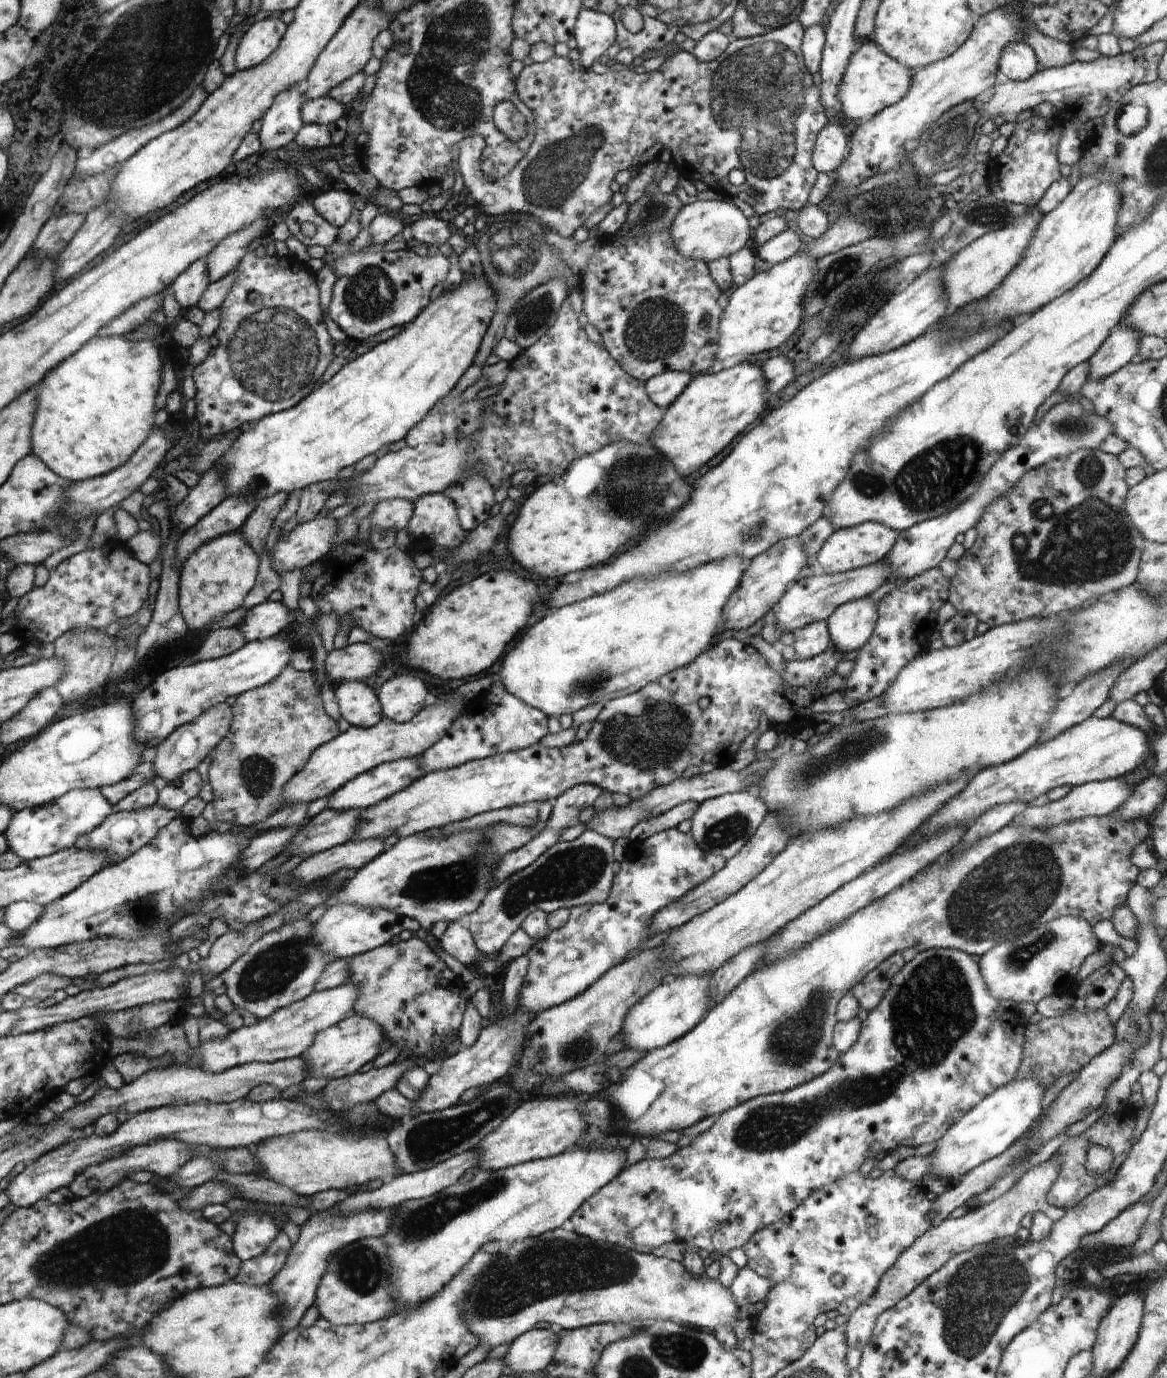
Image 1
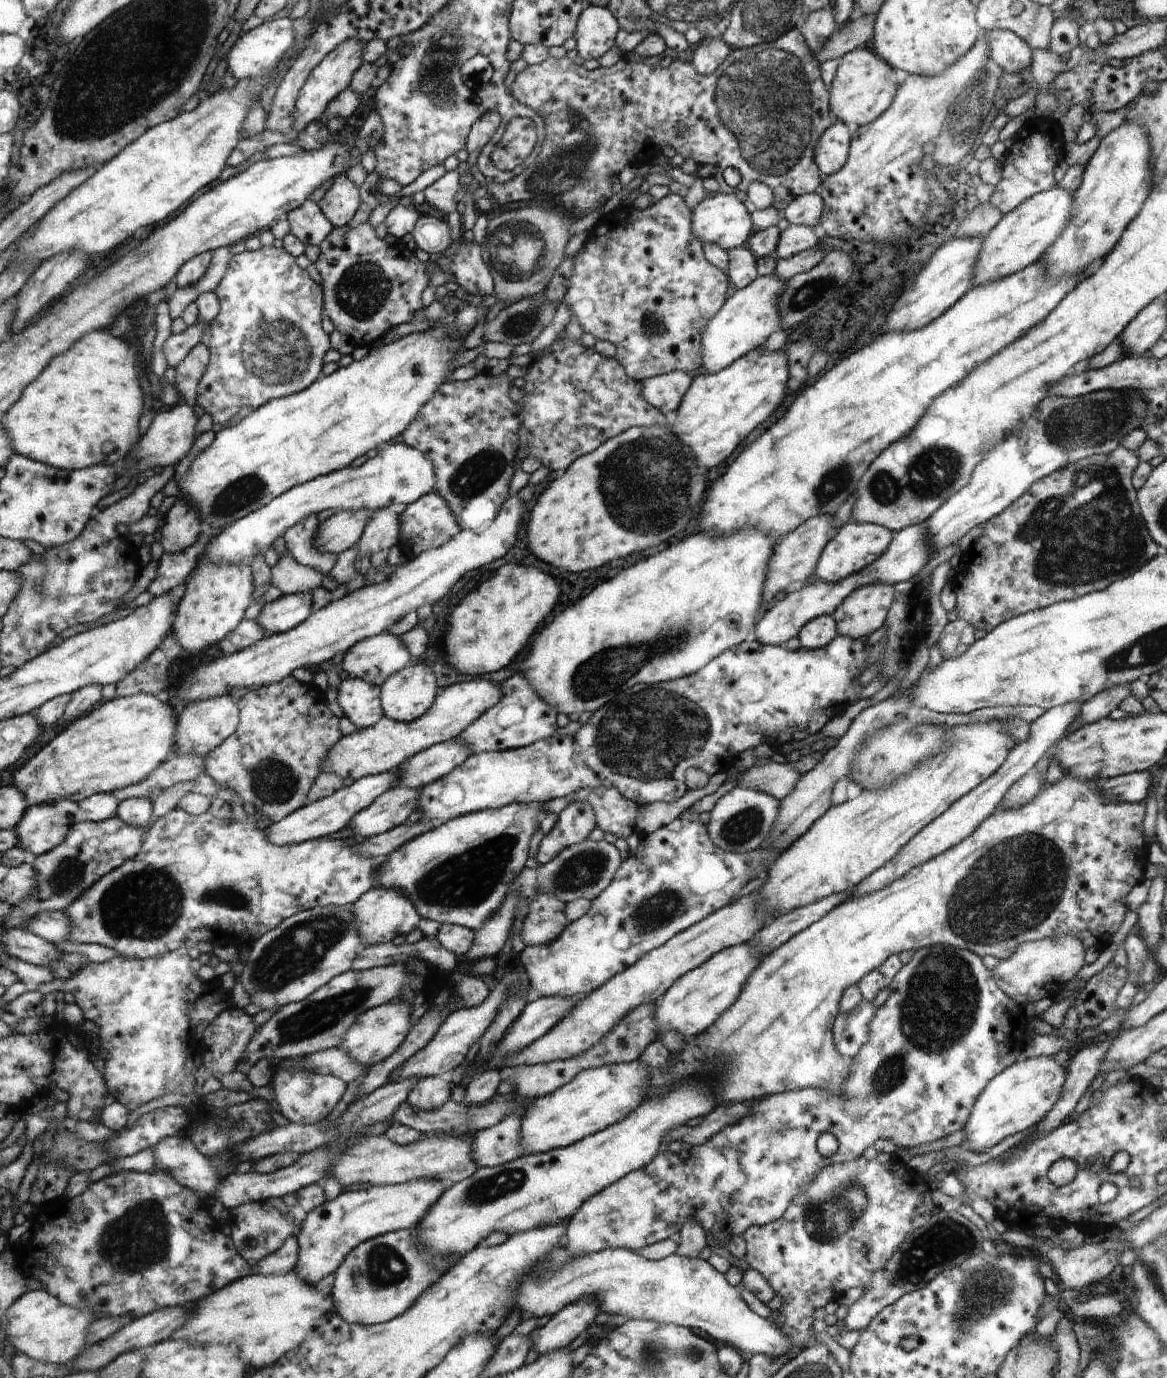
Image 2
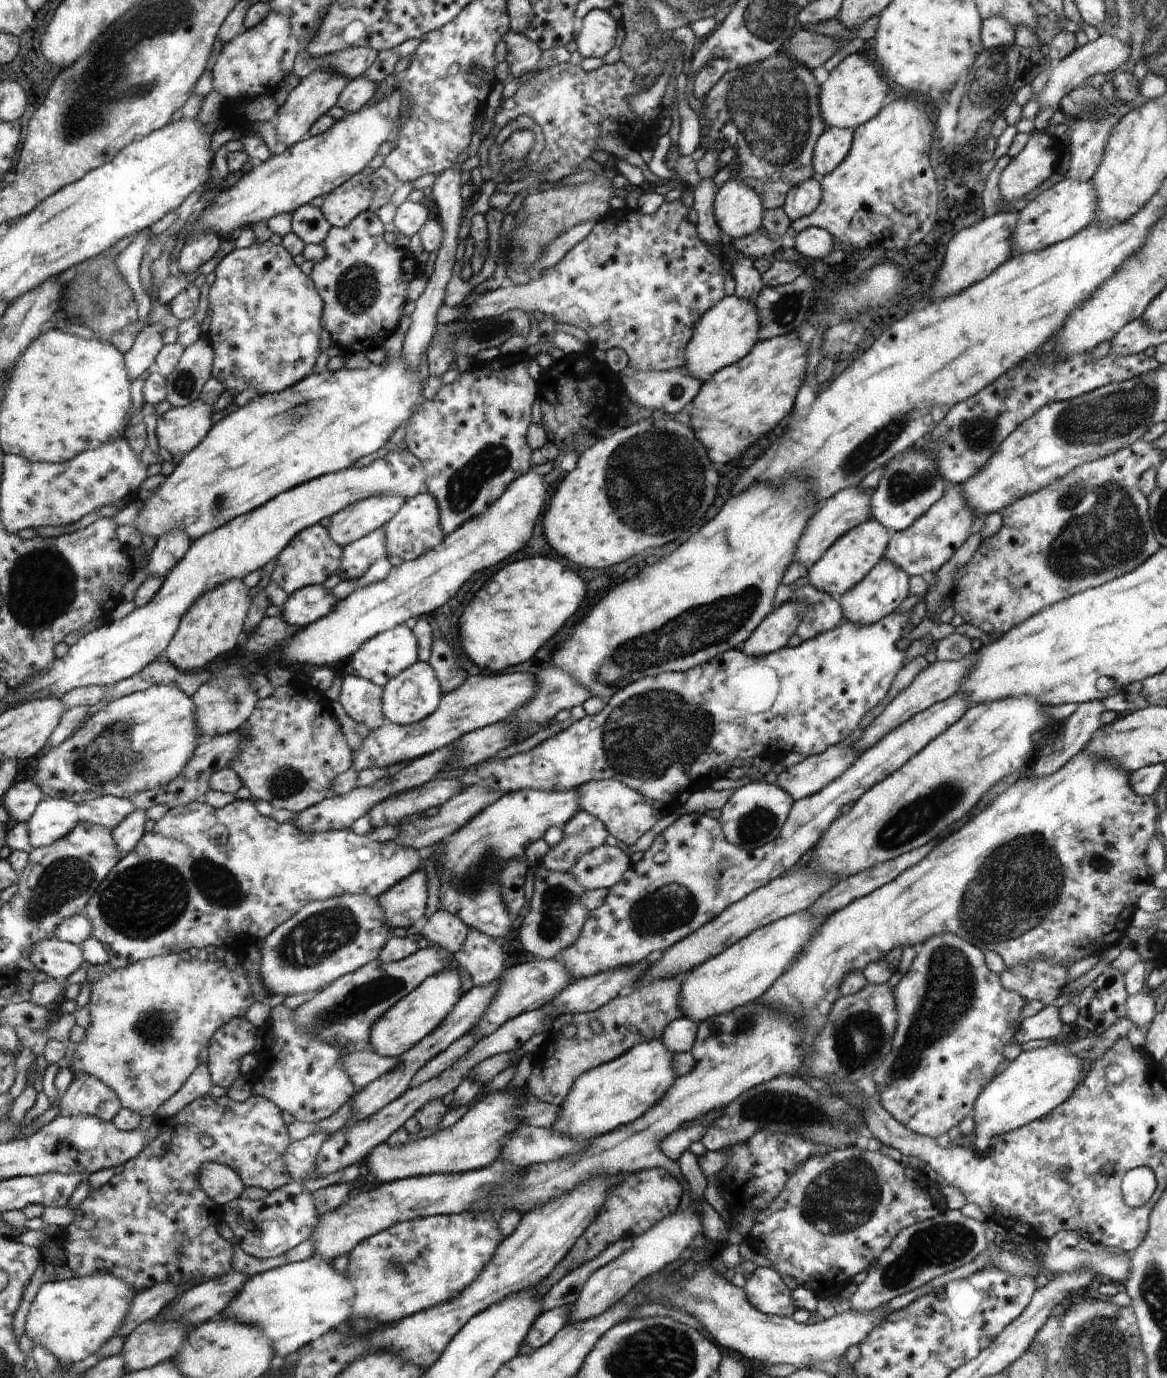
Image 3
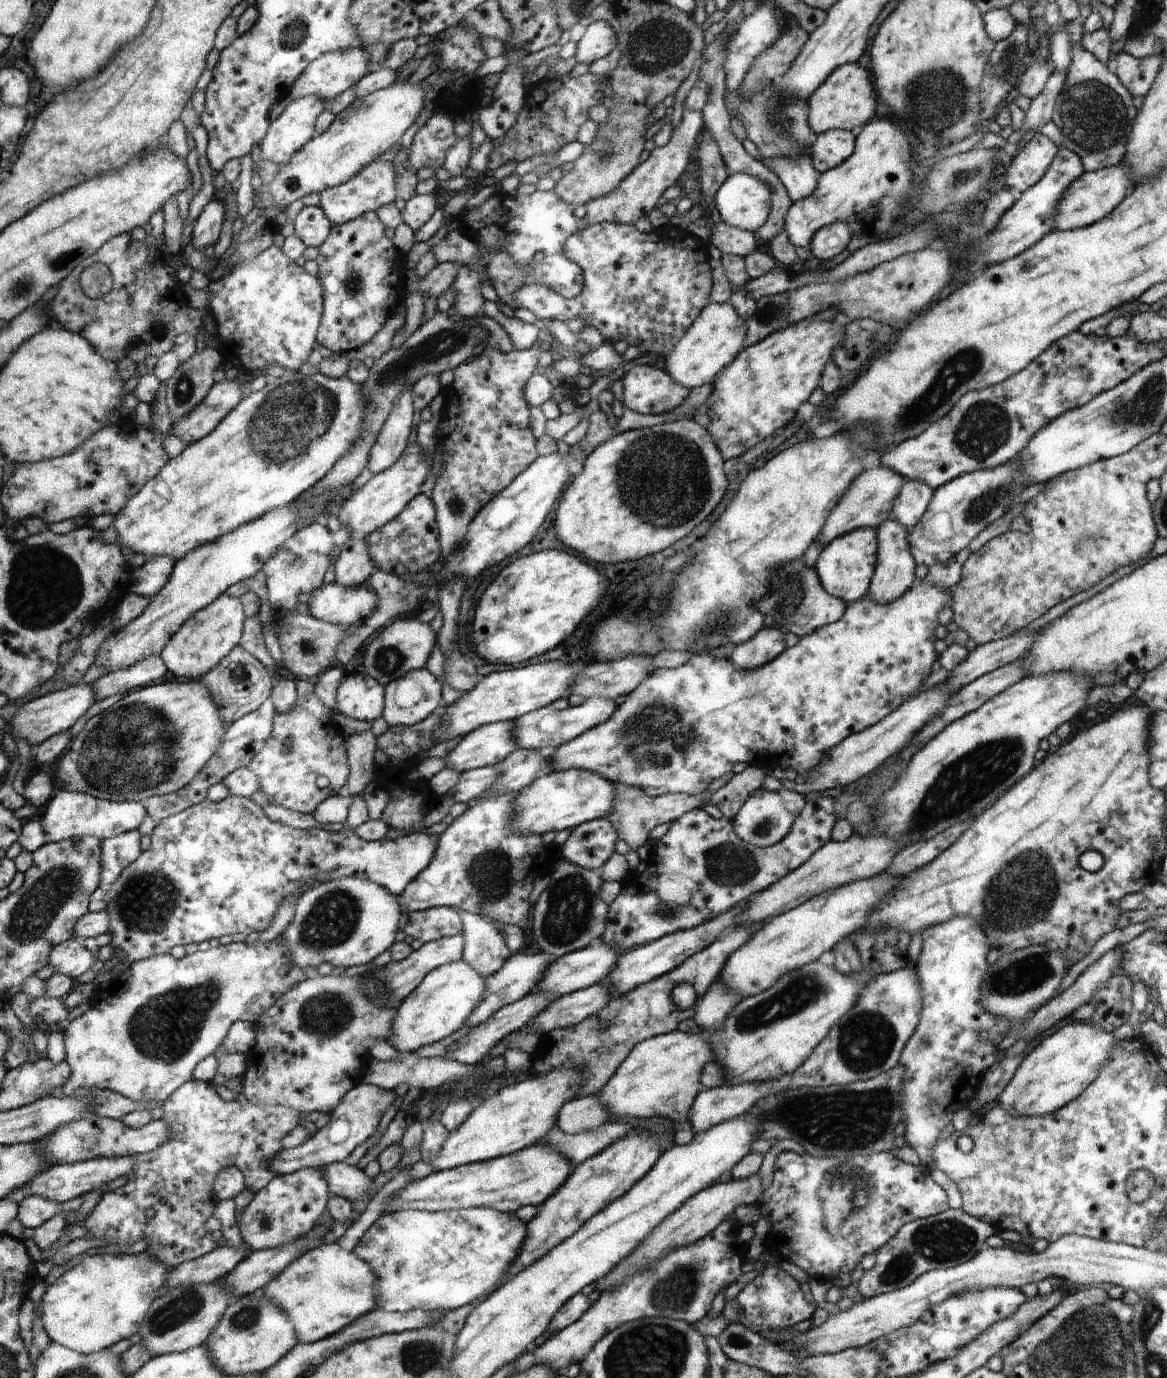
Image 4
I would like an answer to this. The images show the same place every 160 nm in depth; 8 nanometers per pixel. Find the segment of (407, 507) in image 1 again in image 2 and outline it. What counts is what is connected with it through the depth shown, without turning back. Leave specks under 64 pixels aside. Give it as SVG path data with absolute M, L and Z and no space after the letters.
M388 509L375 510L358 543L359 552L371 556L380 550L388 550L399 544L400 533L401 520L398 513Z

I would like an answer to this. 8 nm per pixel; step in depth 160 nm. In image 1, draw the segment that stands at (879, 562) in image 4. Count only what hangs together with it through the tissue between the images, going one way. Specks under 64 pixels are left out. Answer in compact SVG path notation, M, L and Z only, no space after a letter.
M869 596L841 604L825 620L832 646L842 654L860 650L870 640L877 618L877 602Z

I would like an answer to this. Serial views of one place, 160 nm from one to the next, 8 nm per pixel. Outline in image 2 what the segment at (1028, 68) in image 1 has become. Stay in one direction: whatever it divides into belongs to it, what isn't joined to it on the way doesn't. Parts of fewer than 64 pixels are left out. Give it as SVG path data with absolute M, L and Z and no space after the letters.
M994 29L984 32L982 37L989 40L989 56L1004 72L1022 72L1031 66L1031 48L1017 34L1006 29Z

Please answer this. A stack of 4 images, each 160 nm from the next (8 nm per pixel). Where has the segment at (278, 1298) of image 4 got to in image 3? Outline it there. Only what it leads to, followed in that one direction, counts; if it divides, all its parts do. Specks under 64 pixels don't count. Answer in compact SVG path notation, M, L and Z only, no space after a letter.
M310 1256L304 1262L290 1262L286 1265L255 1275L244 1284L243 1290L226 1306L223 1316L226 1320L238 1320L242 1324L254 1324L273 1341L278 1356L293 1355L303 1347L328 1335L334 1328L340 1327L353 1319L353 1308L357 1302L357 1288L345 1273L335 1270L330 1260L320 1256Z

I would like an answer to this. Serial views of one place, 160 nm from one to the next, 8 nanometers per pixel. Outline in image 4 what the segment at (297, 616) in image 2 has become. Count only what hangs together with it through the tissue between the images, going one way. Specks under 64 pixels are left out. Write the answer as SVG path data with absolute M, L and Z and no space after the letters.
M338 583L323 584L320 588L309 594L308 610L309 614L318 620L345 626L346 628L354 628L363 624L372 614L377 605L377 594L367 587L367 584L346 587Z

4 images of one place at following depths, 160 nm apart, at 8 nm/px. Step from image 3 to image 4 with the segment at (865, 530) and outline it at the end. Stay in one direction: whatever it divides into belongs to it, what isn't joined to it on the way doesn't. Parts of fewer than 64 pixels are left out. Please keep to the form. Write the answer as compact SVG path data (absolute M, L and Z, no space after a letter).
M872 528L856 529L829 542L819 552L814 570L827 593L852 602L867 596L877 557L877 530Z

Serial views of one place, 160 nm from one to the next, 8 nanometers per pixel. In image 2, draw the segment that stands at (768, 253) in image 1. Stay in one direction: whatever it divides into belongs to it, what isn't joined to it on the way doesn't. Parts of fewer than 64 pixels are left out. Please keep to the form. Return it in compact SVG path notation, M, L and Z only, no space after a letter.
M789 225L780 233L774 258L787 259L818 245L820 240L810 227L804 225Z

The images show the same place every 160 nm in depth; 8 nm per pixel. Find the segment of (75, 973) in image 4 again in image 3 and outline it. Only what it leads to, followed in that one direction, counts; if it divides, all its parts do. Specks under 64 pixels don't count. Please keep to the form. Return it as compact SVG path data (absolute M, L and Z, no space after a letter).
M42 940L35 945L30 961L39 973L45 973L51 979L62 984L84 962L80 946L57 940Z

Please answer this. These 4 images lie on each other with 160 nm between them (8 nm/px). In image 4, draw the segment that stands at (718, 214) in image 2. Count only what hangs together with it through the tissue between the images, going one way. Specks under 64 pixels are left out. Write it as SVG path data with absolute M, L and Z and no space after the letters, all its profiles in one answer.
M748 173L729 175L714 197L722 222L756 232L772 210L772 186Z

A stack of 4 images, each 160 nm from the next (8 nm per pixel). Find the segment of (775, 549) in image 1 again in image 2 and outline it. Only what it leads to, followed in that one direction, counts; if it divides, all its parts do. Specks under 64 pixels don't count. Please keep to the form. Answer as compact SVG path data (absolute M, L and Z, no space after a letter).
M822 515L808 519L802 523L796 531L789 532L778 542L778 556L774 556L774 568L770 568L770 588L766 588L766 602L770 602L778 592L788 590L790 584L794 582L806 582L812 572L816 571L816 562L830 540L835 529L830 526L833 515Z

